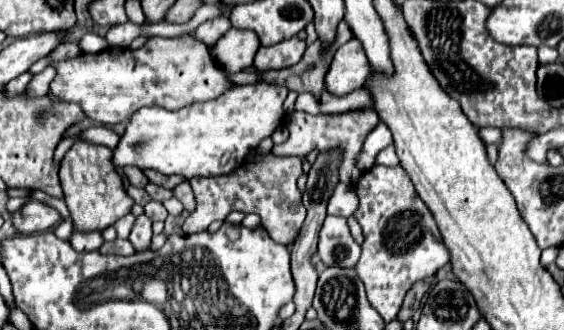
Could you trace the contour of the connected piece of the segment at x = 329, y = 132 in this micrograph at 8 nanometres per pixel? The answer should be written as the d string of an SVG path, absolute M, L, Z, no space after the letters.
M364 109L364 111L352 111L352 113L342 113L342 115L308 115L302 111L294 111L292 115L286 117L286 125L290 131L290 139L282 145L274 145L272 153L286 157L286 155L298 155L298 157L306 157L312 149L332 149L342 145L344 147L344 161L340 167L340 181L346 185L354 185L358 181L358 177L362 175L362 171L356 167L358 155L362 151L364 139L366 135L378 125L380 117L376 111L372 109Z

